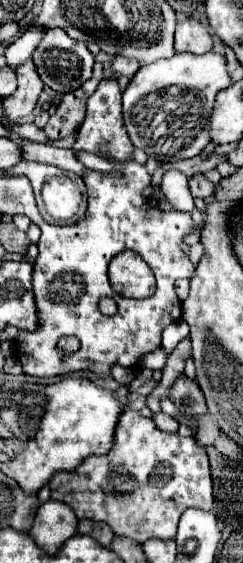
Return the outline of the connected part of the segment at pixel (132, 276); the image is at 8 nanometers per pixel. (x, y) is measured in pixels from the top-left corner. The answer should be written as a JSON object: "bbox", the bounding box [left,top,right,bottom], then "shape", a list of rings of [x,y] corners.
{"bbox":[110,252,156,298],"shape":[[[120,252],[110,262],[110,284],[124,298],[150,298],[156,290],[154,274],[134,252]]]}

